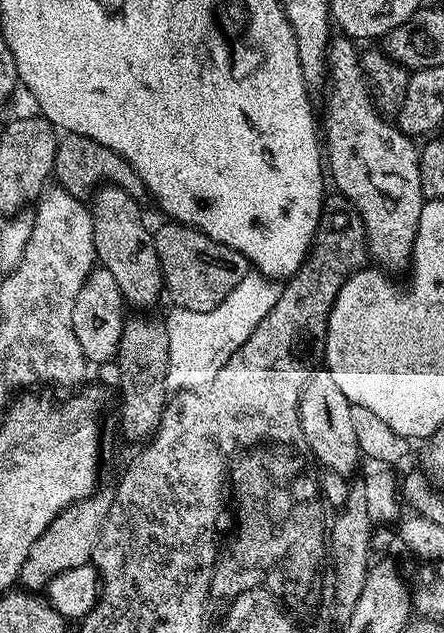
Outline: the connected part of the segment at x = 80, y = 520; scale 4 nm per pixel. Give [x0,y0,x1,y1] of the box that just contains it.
[18,488,112,589]

